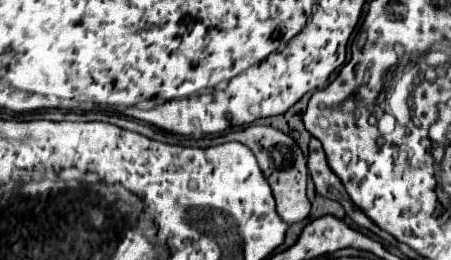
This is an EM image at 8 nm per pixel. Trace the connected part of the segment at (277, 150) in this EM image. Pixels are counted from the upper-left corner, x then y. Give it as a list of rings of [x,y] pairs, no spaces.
[[[251,125],[251,127],[245,127],[241,131],[229,131],[225,135],[217,135],[217,145],[221,143],[227,143],[227,141],[239,141],[243,145],[247,145],[257,163],[259,163],[259,169],[263,171],[267,183],[271,185],[271,191],[273,191],[273,197],[277,201],[277,213],[279,217],[285,221],[285,223],[297,223],[297,221],[303,221],[307,215],[309,215],[309,209],[311,209],[311,203],[305,195],[305,179],[307,179],[307,159],[305,155],[301,153],[299,145],[285,133],[273,129],[273,127],[263,127],[263,125]]]

